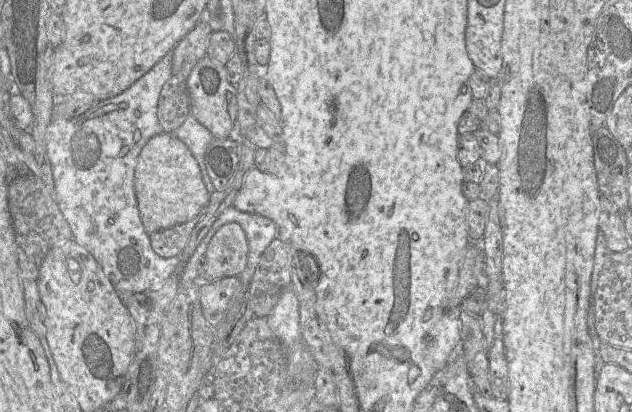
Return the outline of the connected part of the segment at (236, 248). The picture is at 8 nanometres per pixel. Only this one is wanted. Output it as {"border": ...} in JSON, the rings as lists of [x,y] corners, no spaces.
{"border":[[[228,223],[220,227],[210,240],[205,257],[203,282],[240,276],[248,261],[248,241],[241,226]]]}

